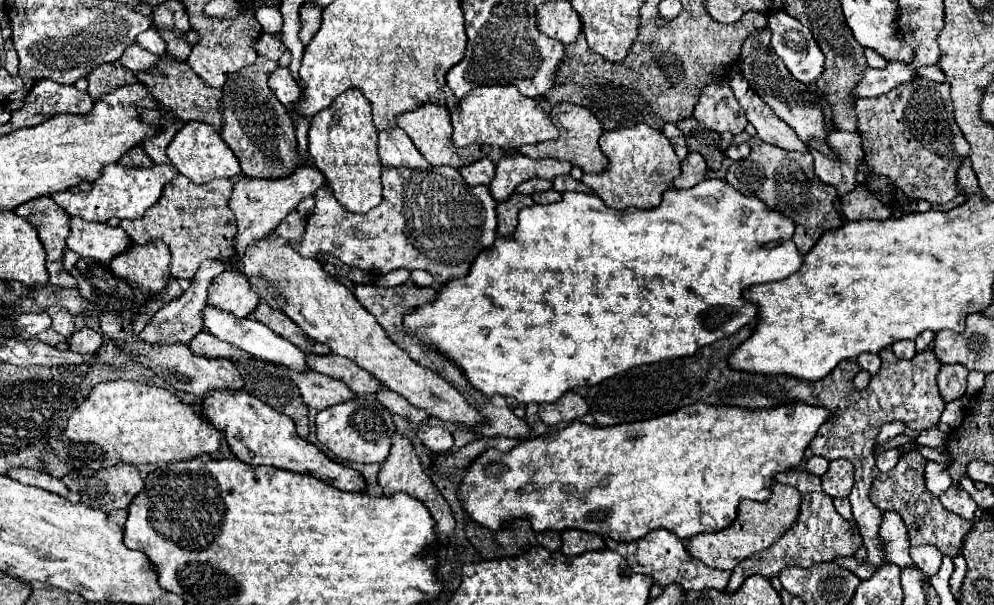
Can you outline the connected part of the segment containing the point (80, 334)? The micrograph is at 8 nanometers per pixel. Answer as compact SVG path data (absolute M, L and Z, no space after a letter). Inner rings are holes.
M81 328L81 330L73 332L73 336L67 340L67 344L69 344L71 352L89 354L89 352L95 352L103 344L103 338L93 328Z

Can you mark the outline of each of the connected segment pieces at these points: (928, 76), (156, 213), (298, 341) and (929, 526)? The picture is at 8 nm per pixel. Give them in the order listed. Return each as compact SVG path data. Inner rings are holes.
M938 64L923 66L919 70L915 70L919 78L925 78L925 80L933 80L933 82L945 82L945 76L943 72L939 70Z
M177 174L167 188L163 188L163 196L147 208L147 212L137 220L123 220L119 226L127 232L127 236L137 244L145 246L153 240L163 240L173 256L171 276L191 280L203 260L221 260L233 262L237 258L235 252L235 236L237 224L235 214L227 206L231 198L233 180L211 180L209 184L193 184L185 176Z
M261 302L261 304L255 308L253 316L255 316L257 322L269 326L269 328L271 328L273 332L277 332L279 336L291 340L291 342L293 342L295 346L299 346L305 354L321 354L321 356L331 354L331 350L329 350L327 346L309 340L309 338L303 334L303 330L301 330L291 318L287 318L287 316L285 316L283 312L279 312L279 310L269 308L265 302Z
M917 450L905 454L903 458L899 458L897 466L891 472L877 474L877 478L873 480L869 498L881 512L895 510L903 518L911 546L933 544L935 548L939 548L941 554L955 558L961 552L963 538L971 530L973 522L965 520L961 516L955 516L955 512L947 512L947 508L943 508L941 500L935 498L931 492L927 492L925 476L923 476L925 462L927 460Z

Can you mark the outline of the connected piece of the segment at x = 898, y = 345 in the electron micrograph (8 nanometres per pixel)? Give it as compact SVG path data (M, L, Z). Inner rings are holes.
M899 340L899 342L895 342L895 344L891 346L891 350L893 350L893 354L895 354L897 358L909 360L909 358L915 356L915 342L911 342L911 340Z

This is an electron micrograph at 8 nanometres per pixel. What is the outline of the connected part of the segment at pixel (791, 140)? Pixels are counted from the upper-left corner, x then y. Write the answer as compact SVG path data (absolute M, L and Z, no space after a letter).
M735 74L731 78L731 90L733 90L735 98L739 100L739 106L745 110L749 124L755 126L757 136L763 142L775 144L785 150L807 152L805 144L799 140L799 136L795 136L795 130L789 128L787 124L783 124L783 120L779 120L775 116L775 112L771 112L771 108L767 108L767 104L755 94L755 90L747 84L747 80L741 74Z

